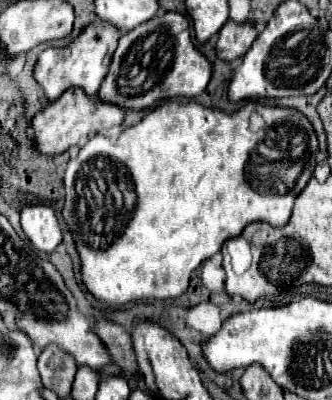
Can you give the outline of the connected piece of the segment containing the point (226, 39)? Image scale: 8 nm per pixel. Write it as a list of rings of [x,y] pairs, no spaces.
[[[229,20],[219,30],[219,38],[215,44],[217,58],[221,58],[225,62],[233,62],[233,60],[241,58],[251,48],[255,38],[257,38],[257,32],[255,32],[253,24],[249,24],[249,22],[237,24],[237,22]]]

